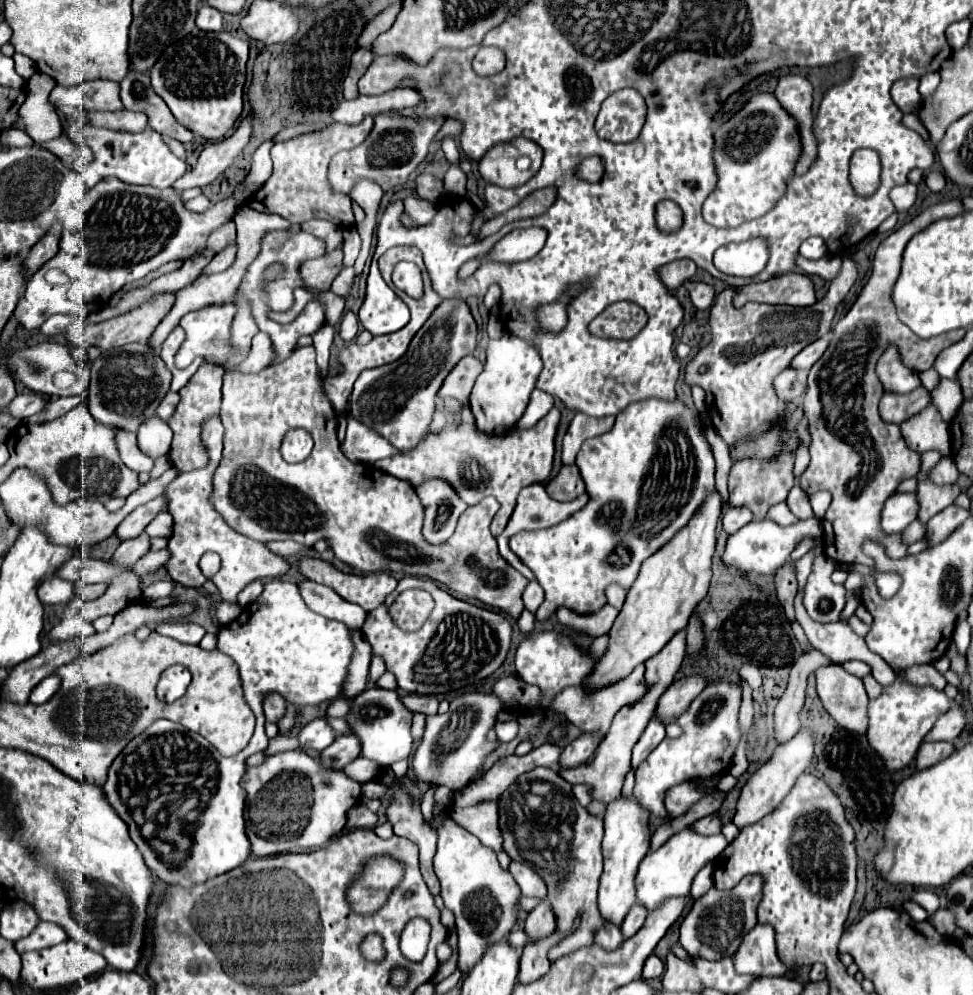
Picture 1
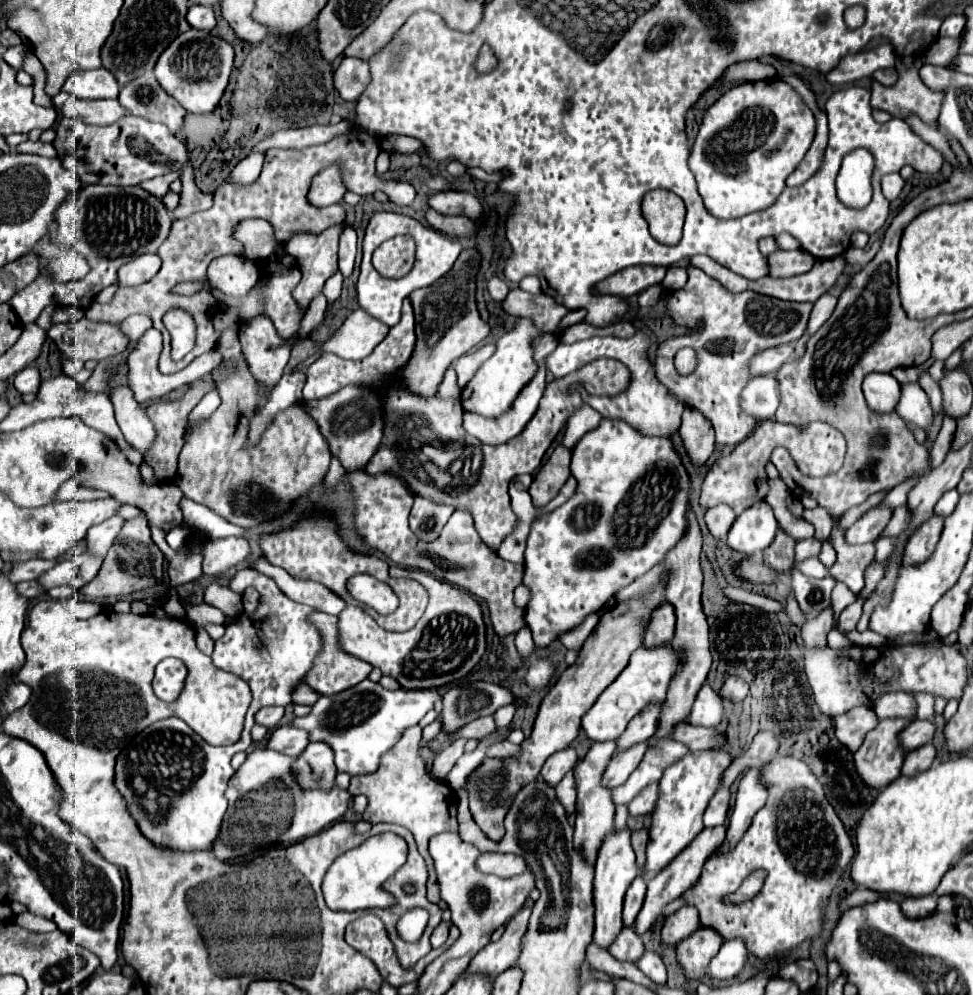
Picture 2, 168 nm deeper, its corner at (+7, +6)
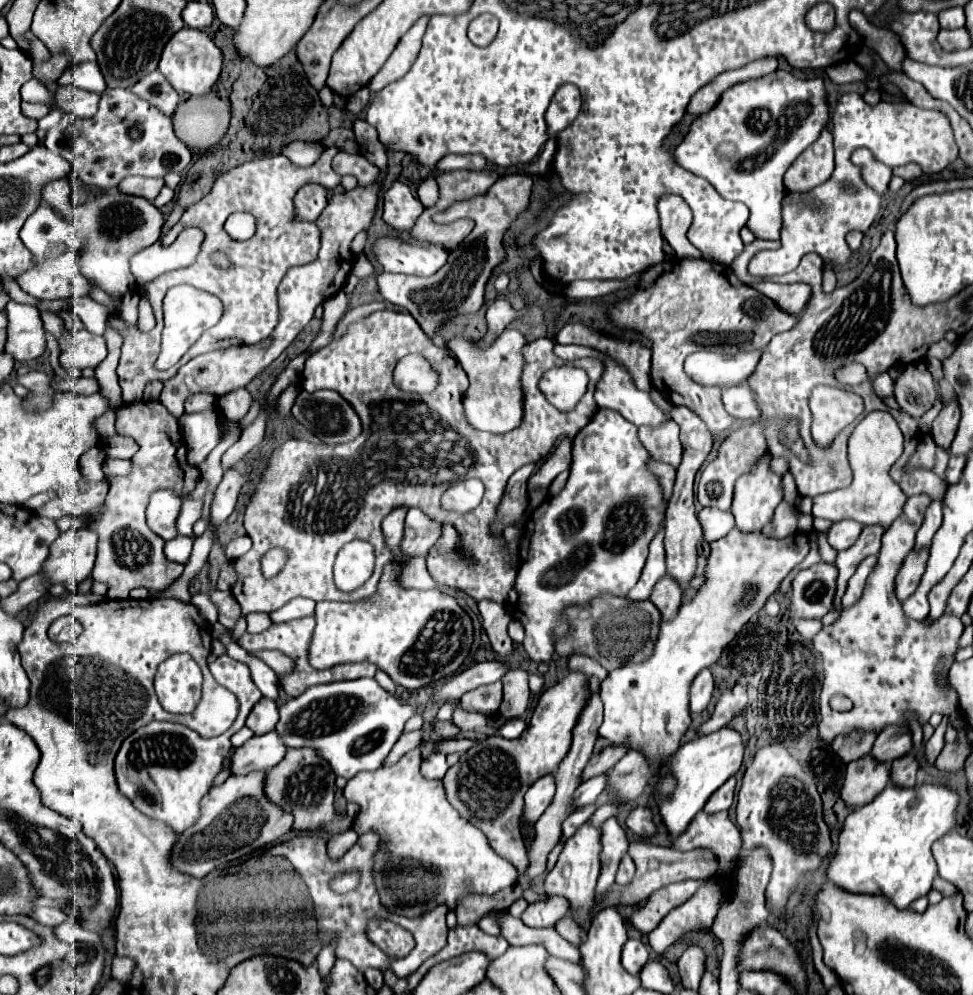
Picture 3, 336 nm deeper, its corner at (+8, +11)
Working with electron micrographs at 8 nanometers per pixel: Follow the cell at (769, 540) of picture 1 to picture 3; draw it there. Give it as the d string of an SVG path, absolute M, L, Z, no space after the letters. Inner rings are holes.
M765 452L757 458L757 464L745 472L745 476L737 478L735 484L735 496L733 496L733 516L737 522L737 528L743 532L757 532L761 530L765 524L771 522L773 518L773 510L777 508L777 504L783 500L783 484L781 484L781 476L777 476L771 466L769 466L771 454Z

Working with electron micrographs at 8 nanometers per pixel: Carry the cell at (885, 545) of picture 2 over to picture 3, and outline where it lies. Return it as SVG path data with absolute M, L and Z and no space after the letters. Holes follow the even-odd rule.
M869 556L869 558L865 558L865 560L857 566L857 570L855 570L855 574L849 578L847 590L845 590L843 598L841 598L843 608L853 606L853 602L857 602L857 598L861 598L863 588L865 588L865 580L867 580L869 572L873 570L873 564L877 564L877 556Z

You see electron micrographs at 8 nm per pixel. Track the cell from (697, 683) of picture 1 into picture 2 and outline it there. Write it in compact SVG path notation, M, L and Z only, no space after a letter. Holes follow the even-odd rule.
M648 705L646 709L642 709L642 713L638 713L628 723L626 731L618 737L618 749L616 751L624 751L638 741L648 741L658 729L660 711L662 711L662 705Z

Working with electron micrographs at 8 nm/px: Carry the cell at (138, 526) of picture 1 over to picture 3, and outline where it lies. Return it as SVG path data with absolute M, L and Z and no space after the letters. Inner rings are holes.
M89 528L67 530L49 548L49 560L41 574L49 576L49 584L65 582L83 582L95 562L97 552L97 534Z

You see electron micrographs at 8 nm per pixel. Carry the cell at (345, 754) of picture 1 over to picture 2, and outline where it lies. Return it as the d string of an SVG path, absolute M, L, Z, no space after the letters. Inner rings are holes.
M322 741L310 743L306 751L294 761L294 773L298 773L298 783L306 789L330 789L334 787L336 767L334 751Z

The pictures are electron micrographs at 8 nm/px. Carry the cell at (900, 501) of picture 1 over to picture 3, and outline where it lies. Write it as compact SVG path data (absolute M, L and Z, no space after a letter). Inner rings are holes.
M855 520L835 522L835 524L829 528L829 532L827 532L827 542L829 542L837 552L841 552L841 550L849 548L849 546L859 538L861 530L863 530L863 526L861 526L859 522L855 522Z

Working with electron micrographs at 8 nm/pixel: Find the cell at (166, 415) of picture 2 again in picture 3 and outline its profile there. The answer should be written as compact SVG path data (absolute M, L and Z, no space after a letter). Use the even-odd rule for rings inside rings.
M143 400L143 402L123 404L121 408L117 408L115 414L117 414L117 422L115 422L117 434L131 436L139 444L139 450L131 458L131 462L133 462L131 472L127 476L115 476L113 478L111 490L109 490L107 500L105 500L105 510L99 512L91 520L91 524L89 524L89 528L95 530L97 536L99 536L99 542L97 542L97 560L95 560L95 568L91 572L91 578L97 580L97 582L107 584L107 588L109 588L107 596L109 598L113 598L113 600L125 600L125 598L129 598L129 592L133 588L145 586L151 592L159 592L159 590L165 590L175 578L181 576L183 566L177 564L177 562L169 562L165 558L165 554L163 554L165 540L161 540L161 536L157 536L153 530L149 530L149 526L145 522L145 508L149 504L149 494L155 492L155 490L169 488L171 492L177 492L177 496L185 498L185 494L189 494L195 488L195 484L201 480L201 472L197 468L193 468L191 464L187 464L185 458L181 456L183 440L179 436L177 418L171 416L161 402L145 402Z

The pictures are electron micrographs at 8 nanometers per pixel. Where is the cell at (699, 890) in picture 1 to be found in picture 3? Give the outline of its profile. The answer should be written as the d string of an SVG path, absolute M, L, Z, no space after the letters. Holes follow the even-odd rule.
M695 892L689 902L671 910L661 924L649 932L649 946L655 954L663 954L669 944L673 944L681 934L711 928L715 916L719 912L719 900L709 896L707 892Z

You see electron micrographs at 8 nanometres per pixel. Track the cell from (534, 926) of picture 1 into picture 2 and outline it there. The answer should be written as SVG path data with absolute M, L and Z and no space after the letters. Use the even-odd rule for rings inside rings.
M522 907L508 921L506 931L500 937L500 941L490 943L490 945L486 945L486 949L478 951L478 957L474 957L468 971L470 973L488 973L488 975L496 977L504 969L512 967L518 961L518 953L522 951L522 937L526 935L530 913L532 913L530 907Z

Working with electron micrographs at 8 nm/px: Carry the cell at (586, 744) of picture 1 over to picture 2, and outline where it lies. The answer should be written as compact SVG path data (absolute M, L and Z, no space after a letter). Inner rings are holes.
M572 747L568 749L562 749L554 755L550 755L542 767L542 779L550 785L558 785L560 779L570 771L574 769L574 765L578 763L578 755Z

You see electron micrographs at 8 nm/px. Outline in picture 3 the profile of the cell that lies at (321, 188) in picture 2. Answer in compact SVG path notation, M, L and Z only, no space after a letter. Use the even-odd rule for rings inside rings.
M319 184L303 186L295 196L297 220L315 222L325 206L327 206L327 190Z

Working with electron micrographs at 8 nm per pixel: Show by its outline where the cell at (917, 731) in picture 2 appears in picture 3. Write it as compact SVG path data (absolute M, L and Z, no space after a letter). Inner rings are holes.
M891 726L877 736L869 756L873 756L873 760L881 760L881 764L891 764L893 760L909 754L911 748L911 732L901 726Z

